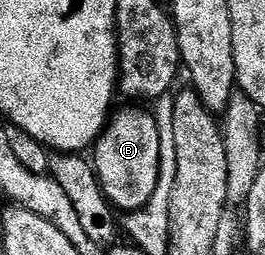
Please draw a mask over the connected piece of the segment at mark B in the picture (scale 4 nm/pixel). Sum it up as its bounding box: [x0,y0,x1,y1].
[91,107,162,214]

